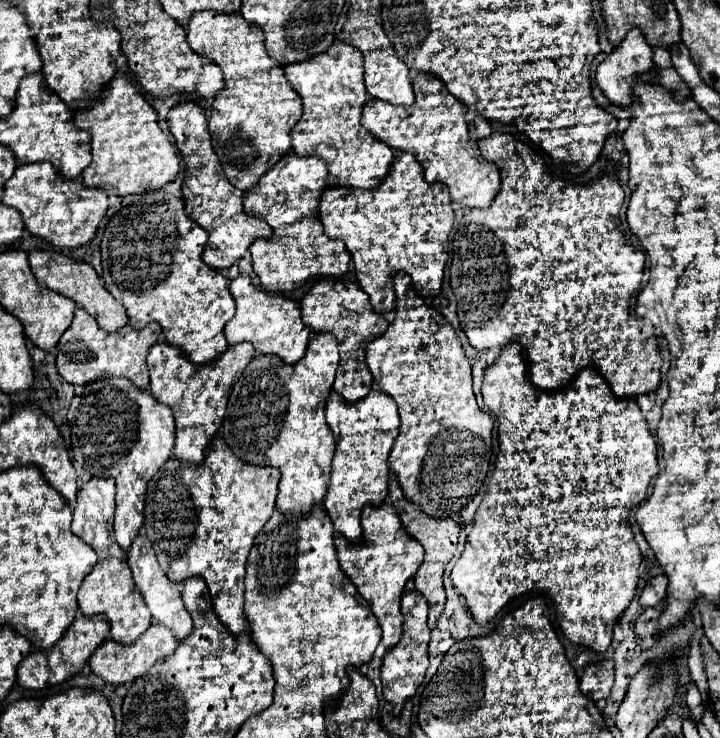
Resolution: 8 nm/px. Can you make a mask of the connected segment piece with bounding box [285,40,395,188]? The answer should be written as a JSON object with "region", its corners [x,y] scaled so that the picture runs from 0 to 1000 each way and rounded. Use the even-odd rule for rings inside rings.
{"region":[[[465,54],[457,68],[421,84],[399,87],[396,103],[421,133],[421,157],[404,176],[407,206],[449,214],[457,228],[457,252],[518,255],[535,244],[549,206],[501,171],[501,149],[510,136],[504,73],[493,62]]]}

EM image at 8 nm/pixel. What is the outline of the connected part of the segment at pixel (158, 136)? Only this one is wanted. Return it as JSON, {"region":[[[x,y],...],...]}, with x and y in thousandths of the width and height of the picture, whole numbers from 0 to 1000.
{"region":[[[171,100],[160,103],[151,114],[151,119],[143,125],[138,136],[126,141],[124,149],[113,149],[104,154],[104,168],[115,176],[124,176],[129,190],[126,190],[126,222],[115,230],[115,247],[121,252],[138,252],[146,257],[157,257],[163,266],[196,266],[207,263],[213,257],[221,257],[232,247],[238,247],[246,233],[249,233],[249,214],[243,209],[243,201],[226,182],[226,176],[218,168],[218,152],[215,146],[199,133],[193,119]]]}

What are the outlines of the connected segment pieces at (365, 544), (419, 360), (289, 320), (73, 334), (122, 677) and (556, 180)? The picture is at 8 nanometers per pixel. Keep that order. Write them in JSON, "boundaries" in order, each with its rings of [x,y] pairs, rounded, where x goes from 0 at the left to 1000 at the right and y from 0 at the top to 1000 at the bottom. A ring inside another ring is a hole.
{"boundaries":[[[[510,683],[501,694],[501,715],[504,726],[496,734],[479,732],[474,724],[465,724],[465,743],[468,756],[474,764],[474,772],[485,780],[485,786],[496,794],[499,805],[513,816],[518,832],[526,837],[526,846],[532,851],[532,875],[546,878],[551,867],[557,864],[557,808],[565,786],[579,775],[588,759],[588,740],[574,732],[557,713],[551,688],[546,683],[529,683],[518,686]]],[[[563,369],[549,374],[549,398],[546,436],[532,455],[510,466],[518,515],[551,545],[557,564],[540,631],[565,678],[585,683],[599,699],[629,699],[671,659],[682,621],[685,566],[660,545],[654,493],[621,431],[590,412]]],[[[340,369],[321,379],[318,396],[329,409],[329,425],[313,439],[313,455],[318,466],[346,461],[357,480],[385,480],[399,493],[415,491],[424,482],[432,444],[421,439],[418,415],[410,407],[393,398],[374,398],[360,393]]],[[[110,417],[104,420],[104,431],[99,442],[88,450],[85,461],[79,463],[79,474],[82,474],[79,501],[93,518],[104,523],[115,523],[146,509],[174,509],[190,526],[201,528],[207,523],[207,501],[201,493],[201,482],[210,466],[221,461],[221,455],[224,455],[224,442],[218,436],[210,436],[196,447],[182,444],[176,439],[160,450],[143,450],[135,434],[115,417]]],[[[210,846],[207,854],[199,856],[199,862],[185,870],[185,873],[163,873],[160,867],[149,864],[132,883],[129,889],[124,892],[124,902],[126,908],[140,916],[146,924],[154,924],[154,927],[171,927],[171,930],[179,930],[190,916],[201,913],[221,892],[229,892],[235,886],[243,883],[246,878],[246,862],[226,846]]],[[[685,179],[676,187],[668,187],[665,192],[665,203],[668,211],[674,217],[682,217],[685,222],[690,222],[693,233],[696,233],[696,257],[690,263],[690,268],[685,271],[685,276],[674,285],[651,285],[638,306],[635,314],[629,320],[626,328],[626,390],[635,401],[635,423],[638,423],[638,434],[640,434],[640,444],[646,447],[651,466],[663,474],[676,474],[676,472],[699,472],[707,463],[721,463],[724,469],[732,472],[735,477],[735,508],[739,519],[744,526],[753,528],[771,528],[779,526],[785,520],[790,520],[790,515],[796,515],[796,509],[807,501],[807,499],[829,499],[829,504],[835,504],[835,509],[843,515],[843,520],[851,526],[854,537],[874,537],[882,539],[888,534],[913,528],[915,518],[918,518],[918,480],[915,480],[915,466],[913,457],[906,453],[901,458],[893,458],[888,450],[888,436],[876,428],[876,407],[879,398],[885,396],[885,390],[890,388],[890,374],[893,374],[893,360],[896,360],[896,344],[890,339],[885,339],[874,322],[868,320],[868,314],[863,312],[863,298],[860,298],[860,285],[865,276],[865,255],[860,249],[857,238],[835,238],[826,241],[815,249],[799,249],[790,247],[785,241],[785,236],[774,236],[771,225],[765,222],[765,228],[760,225],[757,214],[751,209],[746,209],[738,198],[732,198],[729,192],[713,187],[713,182],[704,179]]]]}

